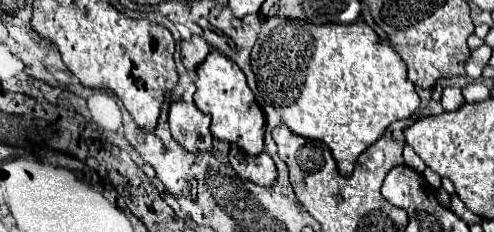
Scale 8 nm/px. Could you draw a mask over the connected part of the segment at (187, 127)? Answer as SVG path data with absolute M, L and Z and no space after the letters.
M175 100L169 108L169 128L173 138L187 150L211 150L211 118L197 110L195 102Z

